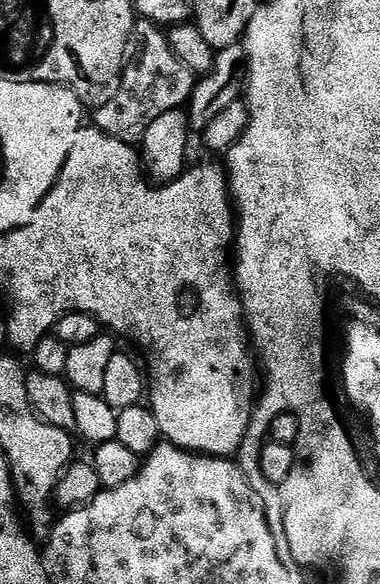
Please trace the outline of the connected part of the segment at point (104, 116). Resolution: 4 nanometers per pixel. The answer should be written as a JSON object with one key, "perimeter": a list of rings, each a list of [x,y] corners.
{"perimeter":[[[140,19],[136,28],[132,31],[131,51],[127,56],[124,69],[120,73],[120,88],[99,109],[93,110],[91,114],[100,122],[100,131],[115,139],[121,139],[123,143],[143,140],[146,129],[154,125],[162,113],[179,111],[192,97],[192,91],[196,88],[197,76],[192,74],[178,57],[174,57],[174,49],[170,49],[167,34],[149,19]]]}

